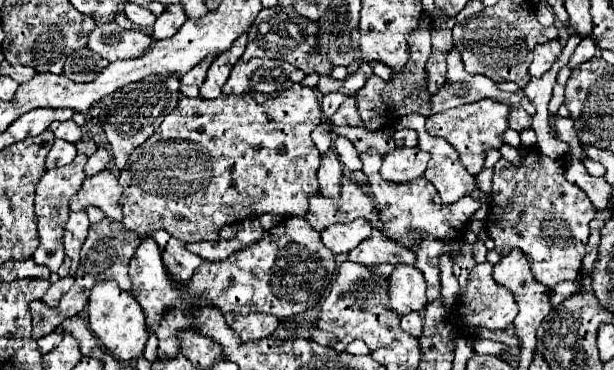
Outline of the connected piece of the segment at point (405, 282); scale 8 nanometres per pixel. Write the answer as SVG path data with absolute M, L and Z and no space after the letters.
M396 265L390 275L390 309L398 315L424 309L426 299L426 279L410 265Z

